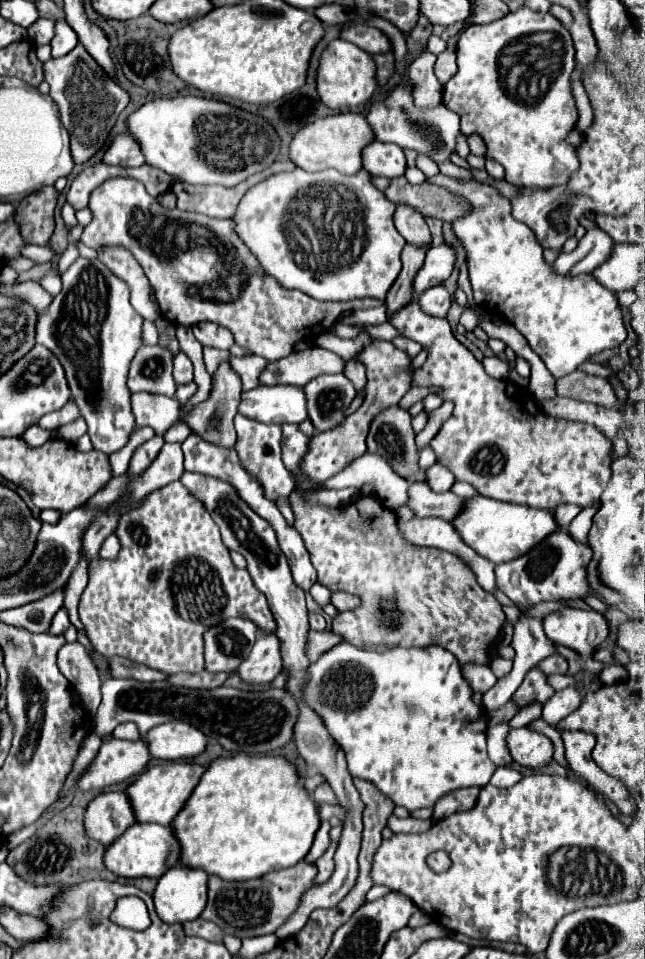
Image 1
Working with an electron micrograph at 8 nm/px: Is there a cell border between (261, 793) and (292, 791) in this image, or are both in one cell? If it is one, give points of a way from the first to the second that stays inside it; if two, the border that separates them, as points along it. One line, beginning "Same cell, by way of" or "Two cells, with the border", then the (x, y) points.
Same cell, by way of (276, 790)

